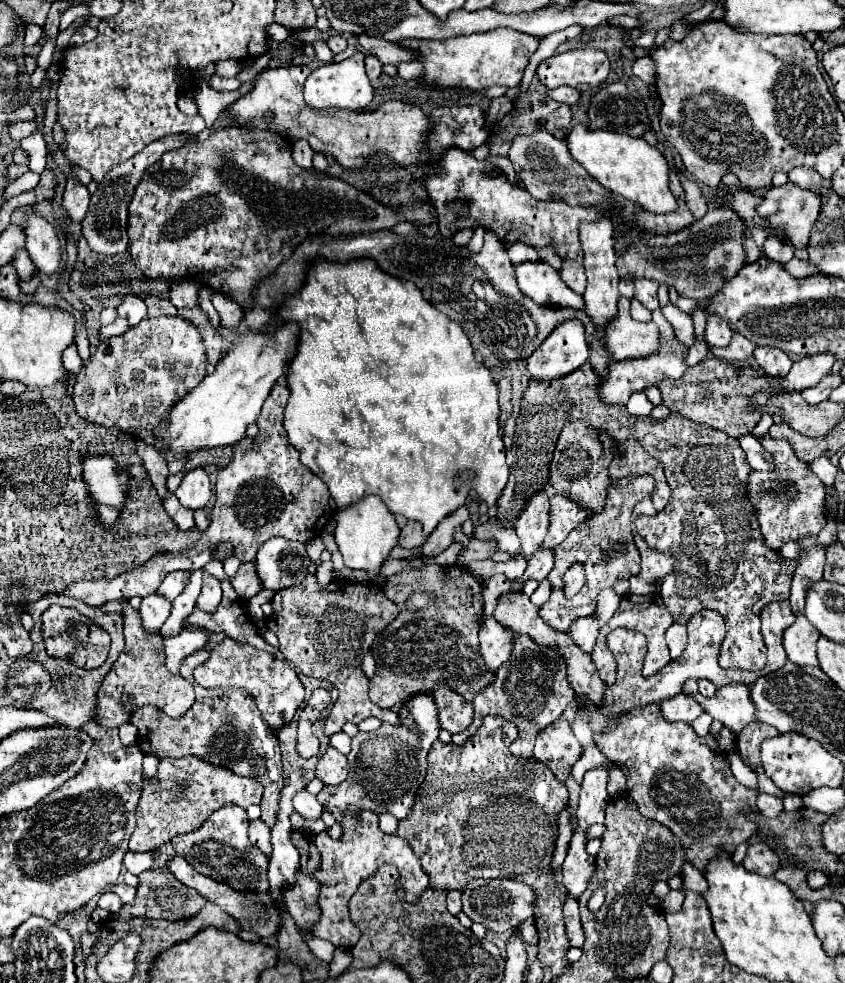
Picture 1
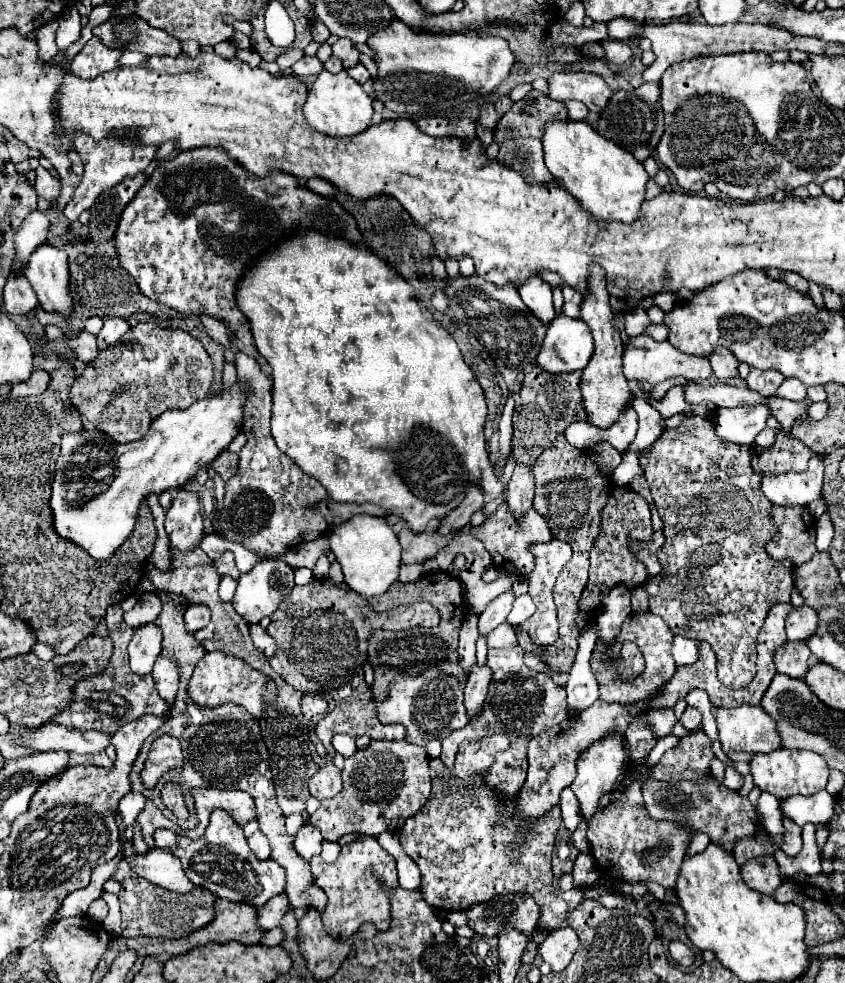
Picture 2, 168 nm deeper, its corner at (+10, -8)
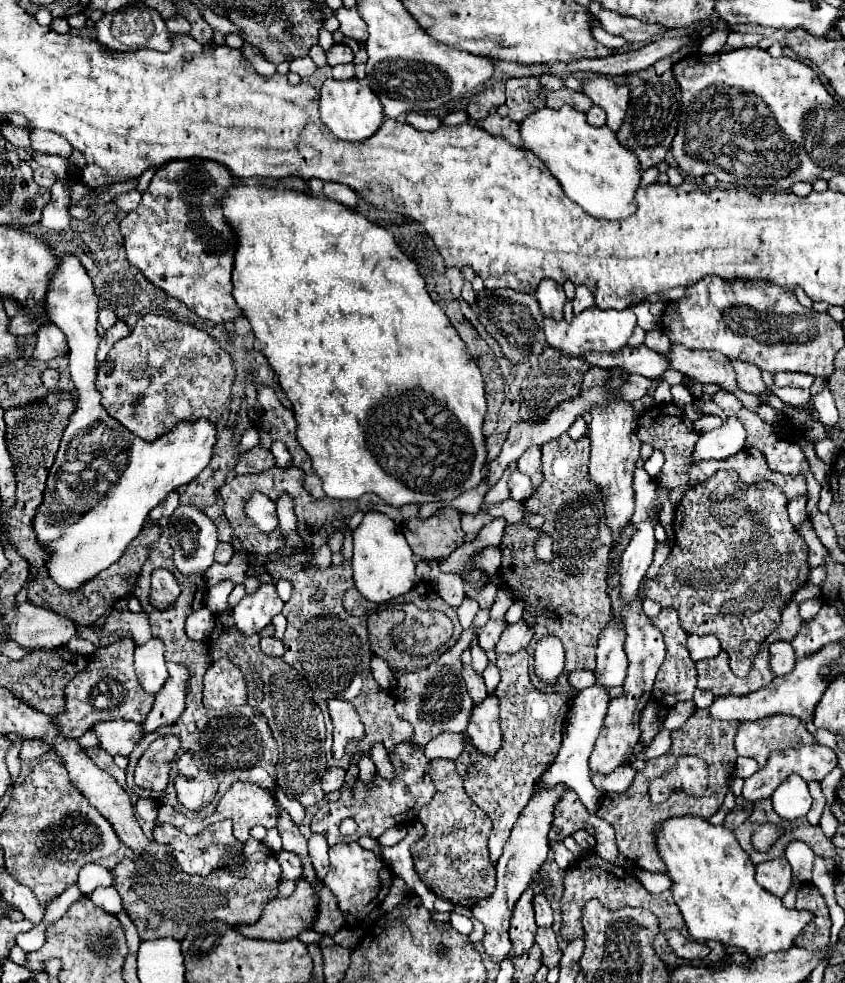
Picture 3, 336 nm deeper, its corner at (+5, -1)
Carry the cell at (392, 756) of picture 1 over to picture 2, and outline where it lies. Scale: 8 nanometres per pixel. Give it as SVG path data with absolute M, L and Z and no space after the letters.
M372 740L366 748L358 748L344 762L342 770L344 788L338 796L322 800L320 808L310 816L312 824L330 842L350 832L366 832L378 836L384 830L398 830L406 818L416 814L430 796L428 754L422 746L408 742Z

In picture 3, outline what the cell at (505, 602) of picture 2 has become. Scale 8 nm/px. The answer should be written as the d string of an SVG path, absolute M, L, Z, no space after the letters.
M489 621L485 627L479 629L479 635L477 635L477 643L479 647L487 653L491 649L495 649L495 643L499 641L503 629L505 629L505 621Z

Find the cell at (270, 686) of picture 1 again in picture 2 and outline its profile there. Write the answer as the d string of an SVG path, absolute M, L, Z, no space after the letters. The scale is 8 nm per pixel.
M220 650L206 652L206 656L196 664L194 674L188 682L188 696L198 706L210 706L212 708L218 704L234 702L234 704L244 706L258 720L262 718L266 708L276 706L276 694L278 694L278 688L276 688L274 680L270 680L266 674L252 668L244 660L230 656L226 652L220 652Z

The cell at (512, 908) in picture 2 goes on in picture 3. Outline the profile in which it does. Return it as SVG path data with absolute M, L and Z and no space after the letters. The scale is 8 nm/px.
M543 893L535 897L535 921L539 927L553 927L553 909Z

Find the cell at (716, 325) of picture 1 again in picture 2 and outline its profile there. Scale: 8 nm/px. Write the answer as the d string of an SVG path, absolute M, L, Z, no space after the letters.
M718 346L710 356L708 356L710 364L712 364L712 370L714 370L714 376L720 378L720 380L726 380L726 378L734 378L738 376L738 360L736 356L724 348L724 346Z

